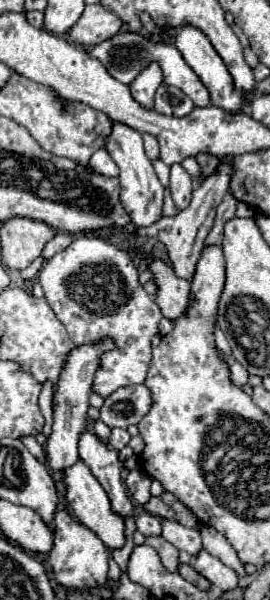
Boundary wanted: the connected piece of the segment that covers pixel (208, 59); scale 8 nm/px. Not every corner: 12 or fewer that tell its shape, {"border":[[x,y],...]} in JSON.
{"border":[[194,25],[176,33],[176,49],[210,91],[212,105],[240,111],[244,97]]}

